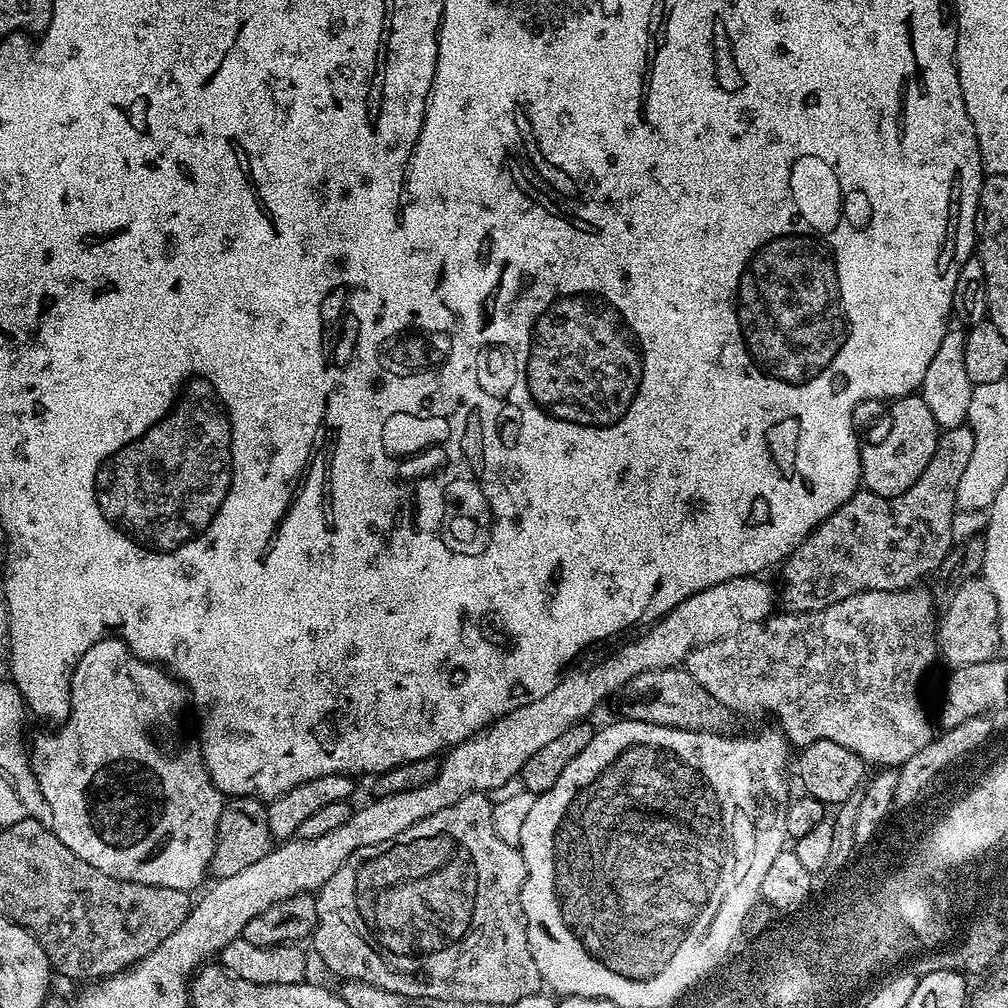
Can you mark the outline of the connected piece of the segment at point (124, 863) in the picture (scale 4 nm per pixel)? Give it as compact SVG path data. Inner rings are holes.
M109 638L100 640L78 662L78 666L72 670L72 699L68 701L68 717L59 725L57 732L44 732L41 736L36 736L30 740L30 763L32 773L42 790L42 798L46 806L50 806L50 825L56 836L82 862L90 862L102 874L110 874L119 880L129 880L139 884L149 884L150 886L166 886L170 890L191 893L192 888L196 888L207 877L210 872L212 855L216 849L216 835L218 834L218 822L224 813L226 797L224 793L214 786L214 782L208 773L208 767L204 764L204 757L200 754L199 747L184 748L177 756L167 756L162 749L156 745L156 740L152 737L152 731L160 728L163 724L172 724L187 709L190 704L190 693L171 672L160 667L159 664L151 664L142 658L138 658L119 638Z

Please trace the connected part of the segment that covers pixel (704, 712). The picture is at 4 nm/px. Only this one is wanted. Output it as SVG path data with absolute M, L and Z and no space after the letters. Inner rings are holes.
M682 666L643 671L642 674L635 675L621 689L619 700L623 719L644 721L652 725L694 729L696 732L723 733L728 730L731 720L734 720L734 714L729 708L707 693Z

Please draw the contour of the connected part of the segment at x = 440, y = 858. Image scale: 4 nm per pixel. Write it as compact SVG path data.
M471 792L466 798L454 802L454 806L446 806L446 810L438 810L438 814L430 814L430 818L422 818L410 830L402 830L402 834L394 834L386 842L378 842L376 846L362 846L350 854L350 858L318 890L316 896L316 931L310 937L310 944L316 947L320 960L344 980L357 980L374 986L382 986L382 990L394 990L398 994L406 994L414 998L427 1000L453 1000L454 1002L490 1002L494 1006L503 1006L506 1002L518 1002L527 996L541 991L542 981L538 974L538 966L534 963L534 954L530 954L530 942L526 934L526 918L522 910L522 886L526 882L526 862L522 858L519 847L502 842L492 825L493 801L483 792Z

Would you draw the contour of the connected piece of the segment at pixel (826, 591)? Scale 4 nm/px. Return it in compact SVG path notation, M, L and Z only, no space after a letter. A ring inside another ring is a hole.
M971 428L943 429L934 458L930 458L926 470L922 470L918 482L914 482L910 490L894 498L882 498L873 492L858 490L846 503L838 506L838 510L823 520L783 561L784 589L781 587L778 592L783 607L789 612L820 612L826 606L834 606L834 602L842 602L842 598L850 598L859 592L902 590L919 585L923 576L931 577L954 547L952 519L958 515L958 481L970 463L972 451L974 434Z

